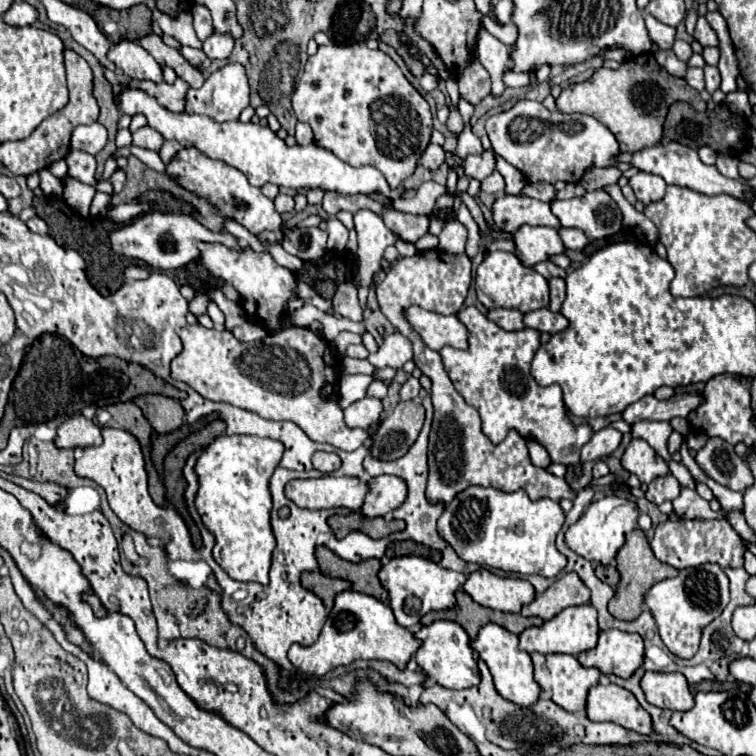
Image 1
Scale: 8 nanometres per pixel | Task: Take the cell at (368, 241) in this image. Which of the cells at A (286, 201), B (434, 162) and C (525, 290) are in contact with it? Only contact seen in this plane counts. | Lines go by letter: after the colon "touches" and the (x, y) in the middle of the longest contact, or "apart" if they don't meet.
A: apart
B: apart
C: apart

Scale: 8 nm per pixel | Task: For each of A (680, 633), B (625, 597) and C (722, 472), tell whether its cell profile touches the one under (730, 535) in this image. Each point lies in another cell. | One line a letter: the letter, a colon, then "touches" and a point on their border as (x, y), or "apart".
A: touches (703, 564)
B: touches (660, 560)
C: apart

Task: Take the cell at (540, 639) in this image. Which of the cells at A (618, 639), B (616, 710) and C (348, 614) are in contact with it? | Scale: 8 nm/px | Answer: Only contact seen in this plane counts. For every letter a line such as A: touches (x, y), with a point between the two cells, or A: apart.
A: touches (590, 648)
B: apart
C: apart

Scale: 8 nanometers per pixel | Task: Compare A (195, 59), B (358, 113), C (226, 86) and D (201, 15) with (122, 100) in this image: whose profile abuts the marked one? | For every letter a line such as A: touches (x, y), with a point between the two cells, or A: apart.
A: apart
B: touches (357, 165)
C: touches (210, 117)
D: apart

